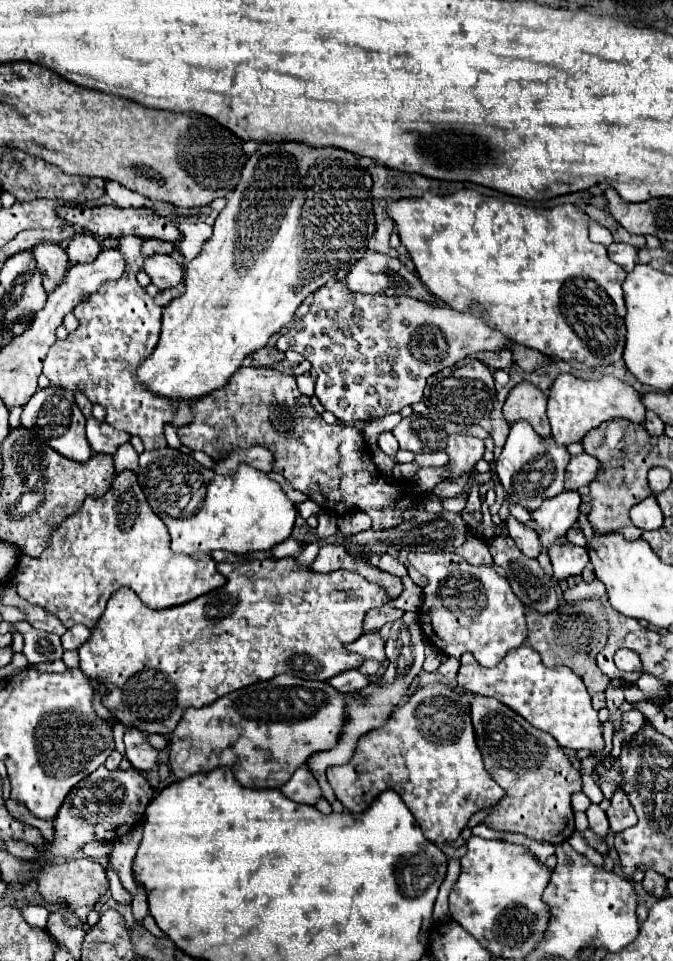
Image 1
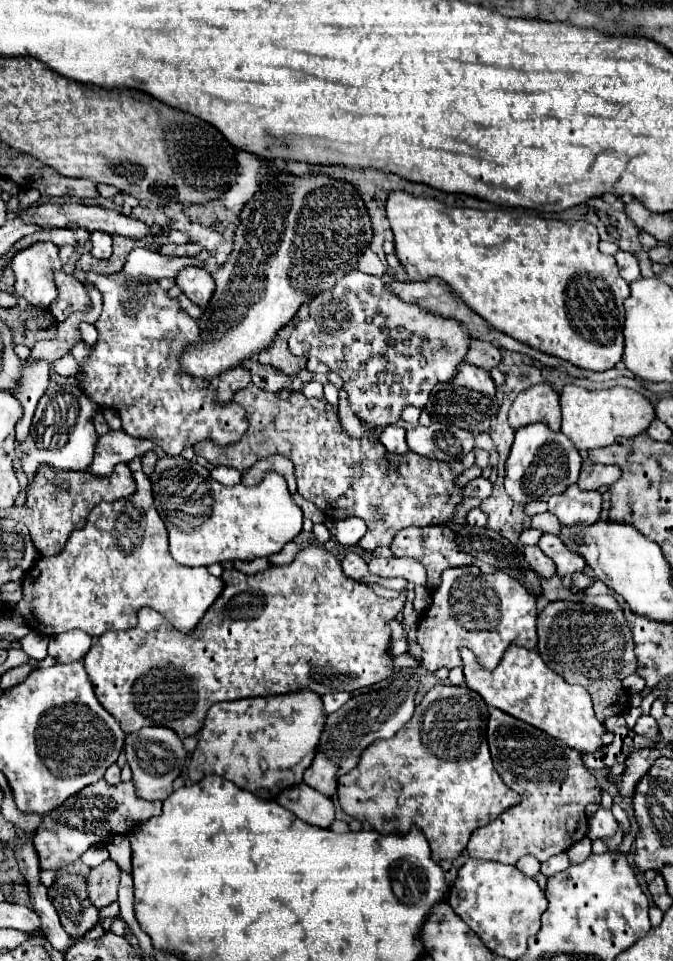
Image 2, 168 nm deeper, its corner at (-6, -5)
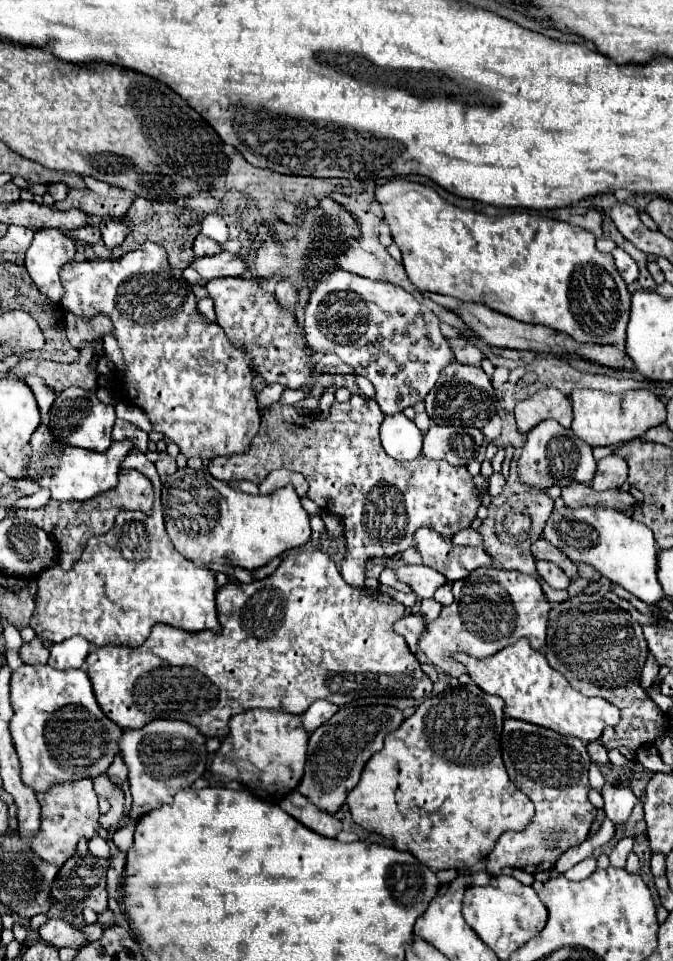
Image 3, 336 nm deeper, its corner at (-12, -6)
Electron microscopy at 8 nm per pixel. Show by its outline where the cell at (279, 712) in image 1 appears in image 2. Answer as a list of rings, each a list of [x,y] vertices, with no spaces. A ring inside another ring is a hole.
[[[309,689],[215,703],[207,711],[205,725],[197,735],[199,743],[187,767],[189,781],[199,783],[203,775],[215,773],[259,799],[275,799],[283,789],[301,783],[303,773],[315,757],[325,719],[327,713],[323,711],[321,697]]]

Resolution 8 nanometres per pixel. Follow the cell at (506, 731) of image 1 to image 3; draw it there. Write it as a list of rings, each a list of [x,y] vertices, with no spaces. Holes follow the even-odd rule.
[[[509,718],[501,734],[501,752],[511,782],[535,804],[535,818],[523,832],[505,832],[499,838],[487,856],[487,870],[507,866],[529,874],[551,870],[563,852],[587,840],[587,832],[597,818],[597,810],[587,798],[587,772],[591,766],[587,744],[579,738]]]

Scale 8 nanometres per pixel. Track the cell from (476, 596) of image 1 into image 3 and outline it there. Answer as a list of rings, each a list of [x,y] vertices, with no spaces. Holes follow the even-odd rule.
[[[479,568],[467,578],[451,584],[455,602],[441,610],[435,622],[427,624],[425,634],[419,640],[419,648],[439,670],[461,676],[463,666],[451,658],[453,652],[465,652],[475,658],[487,658],[497,650],[515,644],[519,638],[529,638],[531,648],[541,650],[547,638],[549,602],[541,590],[541,584],[515,570]]]

